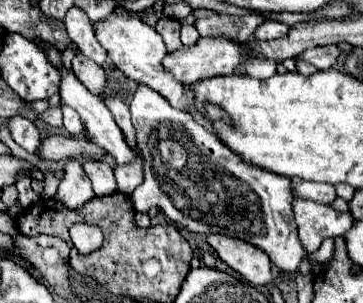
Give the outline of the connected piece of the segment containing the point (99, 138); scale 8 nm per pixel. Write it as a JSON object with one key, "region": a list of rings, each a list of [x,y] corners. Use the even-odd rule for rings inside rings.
{"region":[[[45,49],[45,53],[47,53],[47,59],[61,71],[61,91],[59,91],[61,103],[73,107],[73,109],[81,115],[81,121],[83,121],[83,125],[85,125],[85,129],[87,129],[87,131],[85,131],[85,137],[87,137],[89,141],[93,141],[95,145],[101,145],[101,147],[115,159],[117,165],[129,165],[131,161],[141,159],[141,153],[139,153],[137,149],[133,149],[133,147],[127,145],[127,141],[125,141],[125,137],[123,137],[123,131],[117,127],[117,123],[115,123],[115,119],[111,117],[111,111],[107,109],[105,101],[103,101],[101,97],[91,95],[91,93],[75,79],[75,75],[73,75],[71,71],[65,71],[65,69],[63,69],[61,53],[59,53],[57,49]]]}

